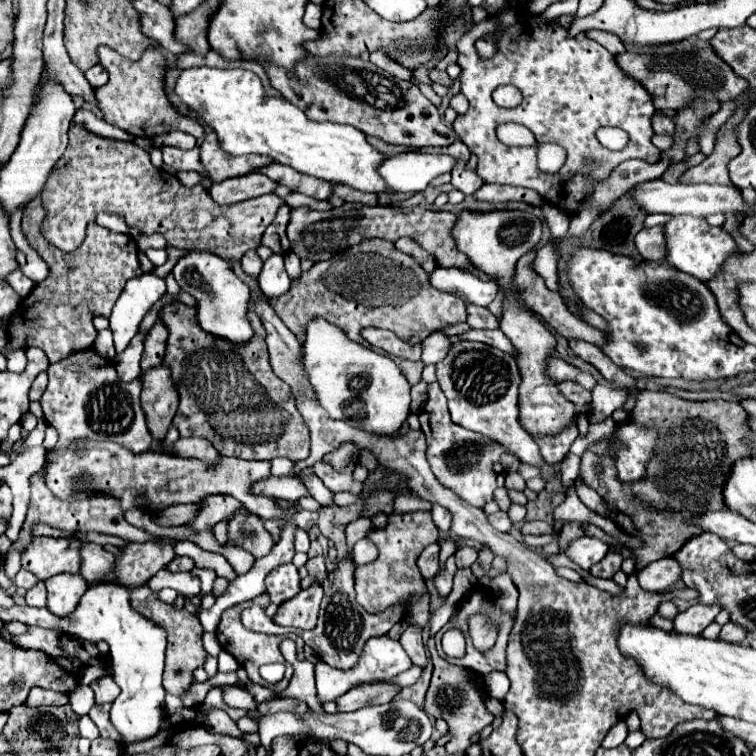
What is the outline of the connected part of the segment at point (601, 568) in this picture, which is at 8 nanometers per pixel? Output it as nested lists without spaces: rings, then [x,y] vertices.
[[[610,551],[600,563],[592,565],[592,575],[602,579],[612,579],[614,573],[620,569],[620,565],[622,565],[622,557],[616,551]]]

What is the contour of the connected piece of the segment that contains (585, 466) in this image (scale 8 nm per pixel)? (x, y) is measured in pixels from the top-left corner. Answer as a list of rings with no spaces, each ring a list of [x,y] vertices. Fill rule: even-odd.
[[[570,339],[570,349],[580,359],[592,363],[606,381],[628,387],[630,393],[636,397],[636,407],[630,413],[630,421],[640,427],[654,427],[660,437],[656,443],[656,455],[652,455],[652,461],[648,463],[644,477],[636,483],[622,483],[618,479],[612,449],[600,455],[586,451],[580,463],[580,475],[606,501],[608,507],[606,517],[610,517],[622,533],[642,539],[642,547],[638,547],[636,551],[632,549],[632,553],[636,553],[642,563],[672,557],[676,551],[682,549],[682,545],[690,537],[702,533],[702,529],[692,523],[696,515],[726,509],[722,491],[734,463],[744,457],[754,457],[752,447],[748,447],[746,441],[750,433],[748,413],[742,409],[740,403],[730,401],[694,403],[684,401],[670,393],[638,391],[636,379],[632,379],[620,367],[616,367],[596,345],[580,339]],[[596,463],[604,467],[602,475],[594,473],[592,467]]]

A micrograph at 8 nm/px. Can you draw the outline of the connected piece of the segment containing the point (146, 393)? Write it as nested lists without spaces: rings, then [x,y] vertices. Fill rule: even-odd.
[[[166,365],[152,367],[142,375],[142,407],[154,439],[162,439],[166,435],[178,411],[178,401],[180,397]]]

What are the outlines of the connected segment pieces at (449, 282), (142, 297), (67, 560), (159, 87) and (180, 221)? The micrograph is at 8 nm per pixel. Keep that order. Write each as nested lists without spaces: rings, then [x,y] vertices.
[[[438,267],[430,275],[430,283],[440,291],[448,291],[448,293],[460,291],[468,297],[470,303],[476,303],[482,307],[488,307],[500,291],[496,281],[482,281],[468,269],[458,269],[458,267],[452,267],[452,269]]]
[[[140,275],[126,283],[110,315],[110,329],[114,335],[116,353],[122,353],[128,347],[130,339],[138,333],[140,321],[164,293],[164,279],[156,275]]]
[[[36,537],[22,553],[22,567],[46,581],[60,573],[80,571],[80,545],[76,539],[50,539]]]
[[[100,47],[98,57],[100,57],[100,65],[110,75],[110,81],[104,87],[96,89],[96,99],[108,123],[128,131],[134,137],[148,137],[148,139],[174,129],[180,129],[194,137],[204,135],[202,123],[198,123],[188,115],[178,113],[174,105],[168,101],[164,91],[164,75],[168,69],[168,61],[158,47],[148,47],[140,61],[130,61],[108,47]]]
[[[72,123],[68,135],[70,143],[40,195],[46,209],[42,235],[62,251],[80,247],[86,225],[98,213],[108,211],[122,215],[128,225],[140,227],[144,235],[162,233],[172,247],[210,251],[222,255],[222,259],[240,259],[246,251],[260,245],[264,229],[272,223],[282,203],[280,197],[268,193],[242,203],[218,205],[202,185],[184,187],[176,175],[156,169],[148,153],[132,141],[94,135],[80,123]]]

